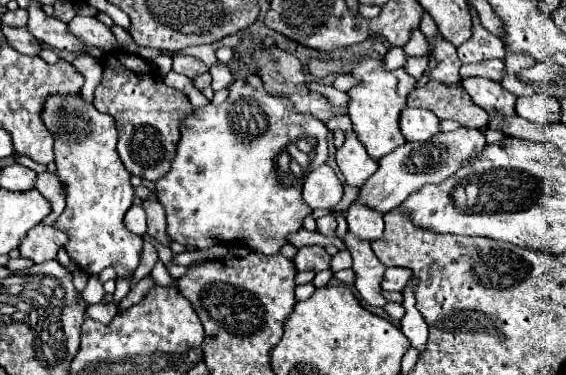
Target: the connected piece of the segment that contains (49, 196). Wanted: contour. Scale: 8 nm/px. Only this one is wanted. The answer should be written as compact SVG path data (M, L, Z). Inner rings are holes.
M42 172L42 174L38 174L35 188L36 190L40 190L46 196L46 200L50 200L50 204L52 204L52 212L50 212L50 216L46 216L42 220L42 224L54 224L54 220L64 210L64 194L62 194L62 186L60 186L56 174L54 172Z

